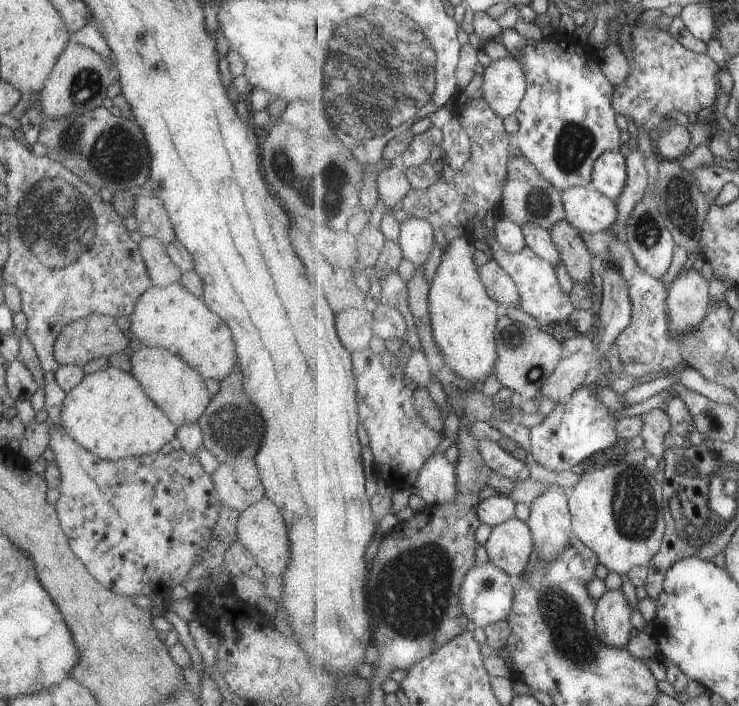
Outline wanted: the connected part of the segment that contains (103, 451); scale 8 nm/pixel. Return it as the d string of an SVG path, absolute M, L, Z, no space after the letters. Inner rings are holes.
M111 366L83 376L61 405L60 426L79 446L103 461L157 453L176 436L176 428L145 396L135 378Z

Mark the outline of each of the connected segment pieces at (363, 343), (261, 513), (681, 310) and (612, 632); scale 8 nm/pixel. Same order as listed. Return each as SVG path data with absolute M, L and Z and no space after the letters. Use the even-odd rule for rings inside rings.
M362 307L349 308L337 314L337 332L341 332L341 340L351 354L367 349L374 338L372 314Z
M262 497L239 512L236 536L240 544L253 556L254 563L261 569L263 576L283 576L289 564L289 540L285 532L285 522L271 500Z
M695 268L681 271L670 285L668 301L672 332L683 335L693 331L707 318L709 281Z
M609 590L596 604L596 632L608 648L626 649L631 637L631 609L625 594Z

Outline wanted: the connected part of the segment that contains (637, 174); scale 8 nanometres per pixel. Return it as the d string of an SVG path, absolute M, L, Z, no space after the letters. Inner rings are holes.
M640 148L626 156L628 162L628 184L621 197L617 200L620 218L616 224L607 228L607 231L613 233L611 229L624 228L627 218L633 213L636 205L643 199L645 192L650 186L650 175L646 168L646 153Z

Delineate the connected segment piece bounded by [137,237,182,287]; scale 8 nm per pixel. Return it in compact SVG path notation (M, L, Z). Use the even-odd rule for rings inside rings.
M143 237L137 244L152 286L165 287L178 283L182 273L169 259L163 244L152 237Z

